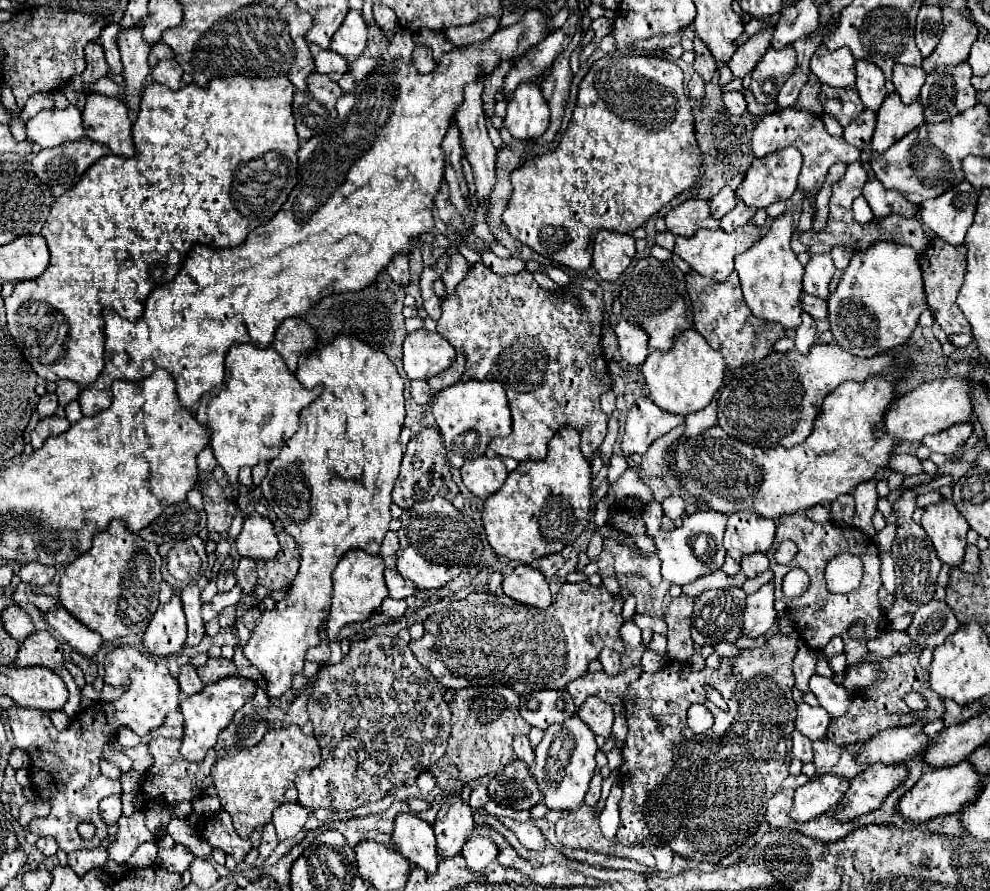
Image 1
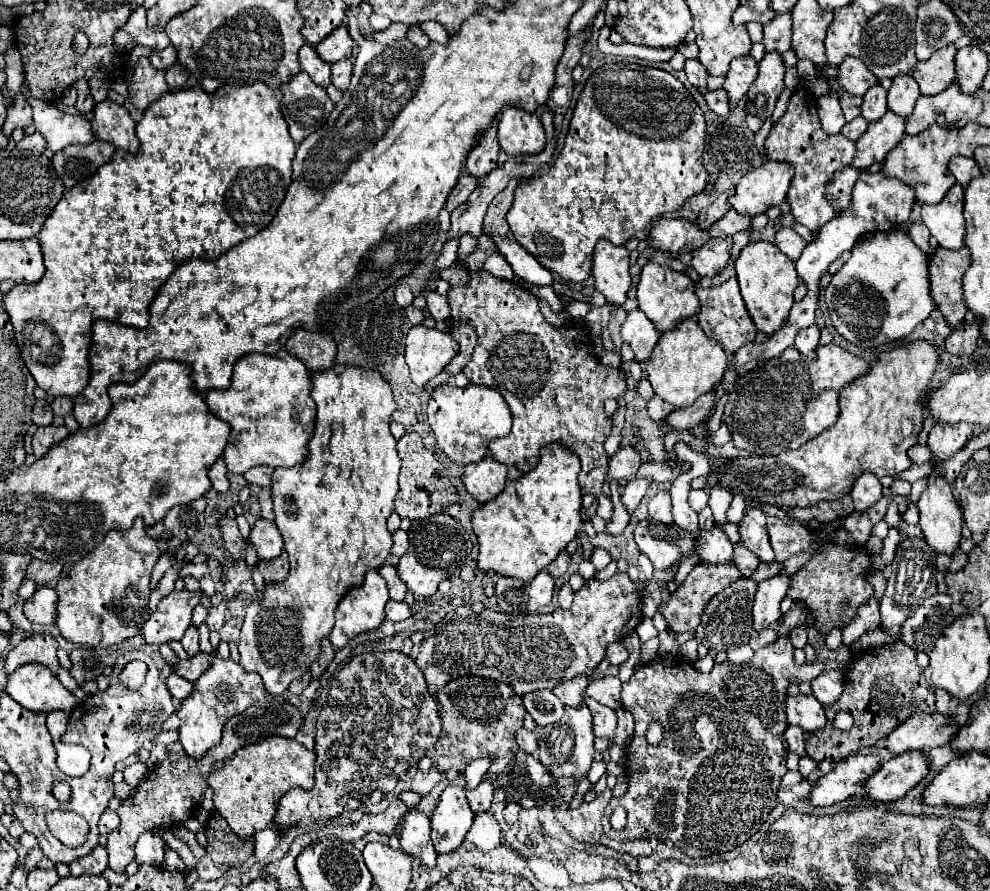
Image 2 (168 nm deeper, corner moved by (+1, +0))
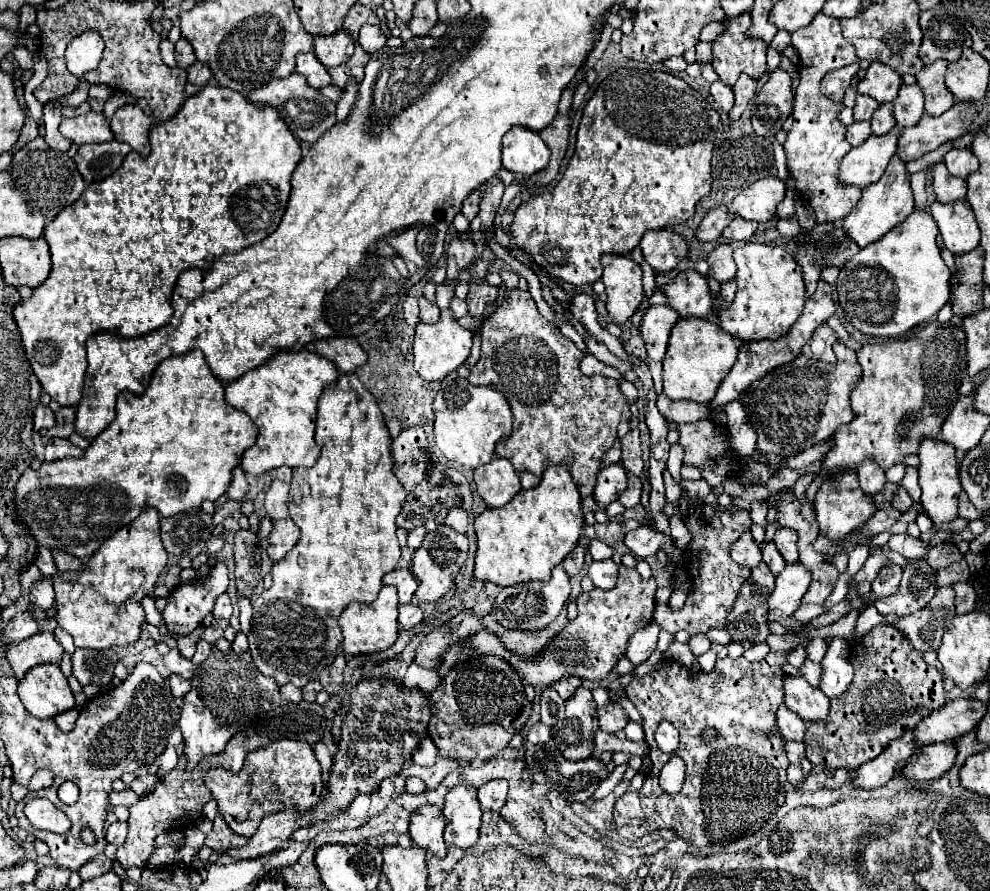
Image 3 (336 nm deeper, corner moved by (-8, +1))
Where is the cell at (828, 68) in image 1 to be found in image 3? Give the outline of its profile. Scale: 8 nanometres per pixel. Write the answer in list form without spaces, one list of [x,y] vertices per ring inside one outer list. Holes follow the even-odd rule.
[[[872,62],[864,78],[858,82],[858,94],[868,94],[878,102],[892,102],[898,94],[900,84],[902,80],[898,72],[882,62]]]

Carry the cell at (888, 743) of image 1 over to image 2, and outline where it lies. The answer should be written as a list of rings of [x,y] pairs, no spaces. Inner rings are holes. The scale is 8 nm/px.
[[[915,711],[905,723],[901,723],[889,737],[887,749],[893,755],[901,755],[905,751],[927,751],[933,747],[941,747],[953,739],[959,731],[959,725],[951,715],[943,713],[919,713]]]

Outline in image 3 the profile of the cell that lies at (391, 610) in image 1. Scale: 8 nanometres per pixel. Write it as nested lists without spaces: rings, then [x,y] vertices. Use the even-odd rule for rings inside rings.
[[[400,604],[398,612],[400,612],[398,622],[402,628],[414,628],[416,624],[422,622],[422,610],[414,604]]]

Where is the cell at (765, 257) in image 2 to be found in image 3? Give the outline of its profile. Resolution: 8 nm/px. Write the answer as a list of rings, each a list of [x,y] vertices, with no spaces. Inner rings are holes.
[[[746,242],[734,250],[738,266],[738,292],[728,312],[720,314],[720,326],[734,338],[742,340],[778,340],[802,314],[804,280],[794,256],[782,248],[772,248],[760,242]]]

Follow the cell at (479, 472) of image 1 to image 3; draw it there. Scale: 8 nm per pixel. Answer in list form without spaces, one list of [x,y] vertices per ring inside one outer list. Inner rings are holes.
[[[494,458],[478,466],[474,470],[474,482],[482,500],[492,508],[508,504],[522,490],[520,478],[506,458]]]

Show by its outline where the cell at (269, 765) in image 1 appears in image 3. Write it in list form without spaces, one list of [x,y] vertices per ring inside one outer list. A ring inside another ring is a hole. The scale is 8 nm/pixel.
[[[276,740],[276,742],[270,742],[268,746],[256,748],[254,752],[250,752],[238,774],[230,772],[230,770],[224,770],[224,768],[212,768],[212,770],[206,772],[204,782],[210,788],[214,800],[218,802],[220,816],[240,836],[252,836],[256,832],[258,824],[262,822],[262,818],[272,814],[272,812],[278,812],[278,810],[284,810],[284,808],[290,808],[290,806],[296,806],[300,810],[312,808],[318,802],[320,794],[324,792],[320,762],[316,760],[312,746],[306,744],[304,740]]]

